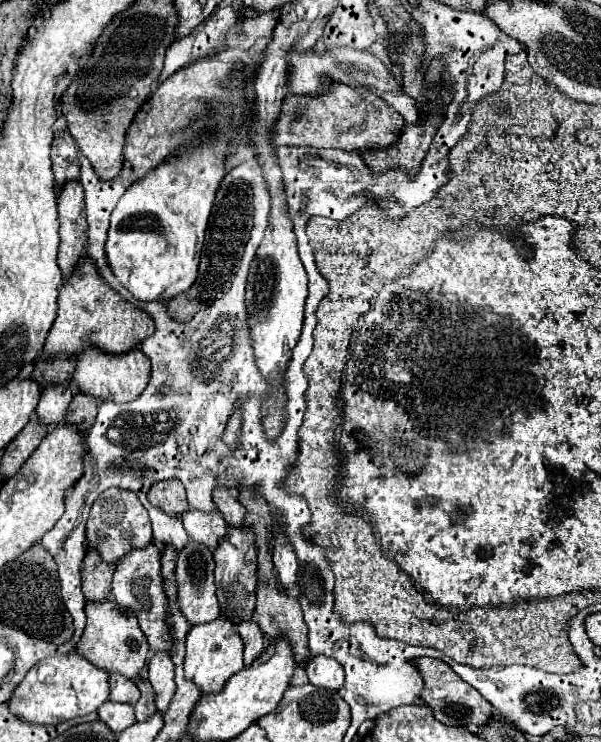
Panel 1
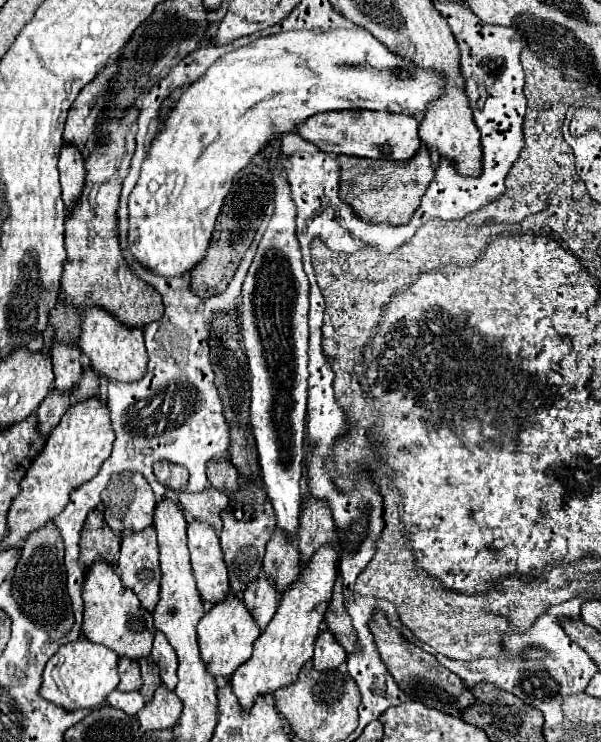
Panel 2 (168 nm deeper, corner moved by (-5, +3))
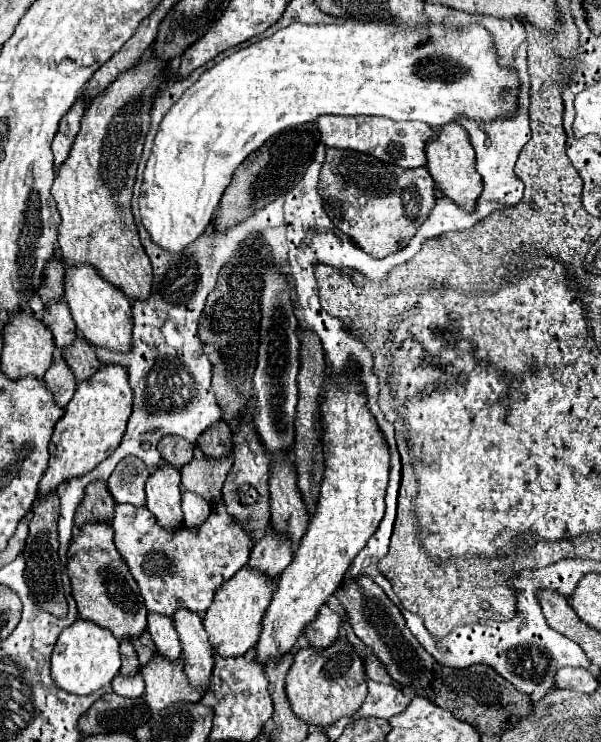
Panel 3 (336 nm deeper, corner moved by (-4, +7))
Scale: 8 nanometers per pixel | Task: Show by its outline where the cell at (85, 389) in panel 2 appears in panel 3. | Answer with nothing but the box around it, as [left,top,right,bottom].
[63,337,101,381]

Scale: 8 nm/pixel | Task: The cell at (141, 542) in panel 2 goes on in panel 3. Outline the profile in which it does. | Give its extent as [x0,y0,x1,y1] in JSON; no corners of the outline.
[111,499,253,617]

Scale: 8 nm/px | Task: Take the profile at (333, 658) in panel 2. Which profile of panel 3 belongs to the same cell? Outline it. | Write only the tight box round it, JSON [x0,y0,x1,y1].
[305,603,341,647]

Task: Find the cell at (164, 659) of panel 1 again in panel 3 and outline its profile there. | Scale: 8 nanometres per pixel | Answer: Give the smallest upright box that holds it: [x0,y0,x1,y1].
[147,613,181,659]

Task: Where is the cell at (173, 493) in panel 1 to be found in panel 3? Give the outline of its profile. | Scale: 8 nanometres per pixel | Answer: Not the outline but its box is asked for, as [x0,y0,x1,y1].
[159,437,193,469]

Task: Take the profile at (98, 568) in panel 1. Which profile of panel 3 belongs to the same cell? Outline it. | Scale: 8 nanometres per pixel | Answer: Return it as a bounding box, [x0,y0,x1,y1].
[75,481,115,527]

